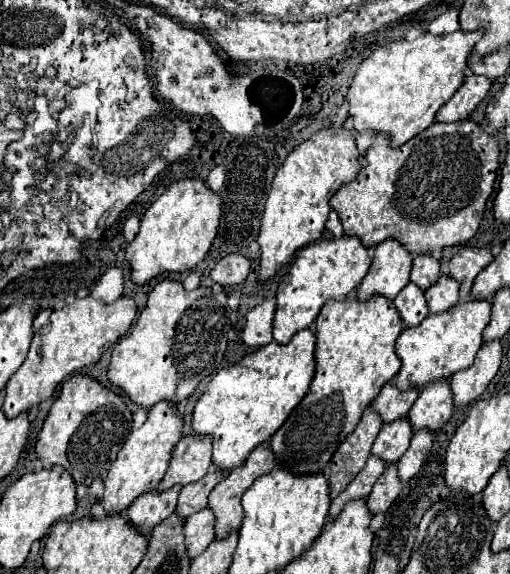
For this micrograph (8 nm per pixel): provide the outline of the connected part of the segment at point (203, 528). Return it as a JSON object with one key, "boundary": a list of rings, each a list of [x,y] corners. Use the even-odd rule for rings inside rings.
{"boundary":[[[209,506],[187,518],[185,544],[189,548],[191,558],[199,556],[213,538],[215,538],[215,512],[211,512]]]}

